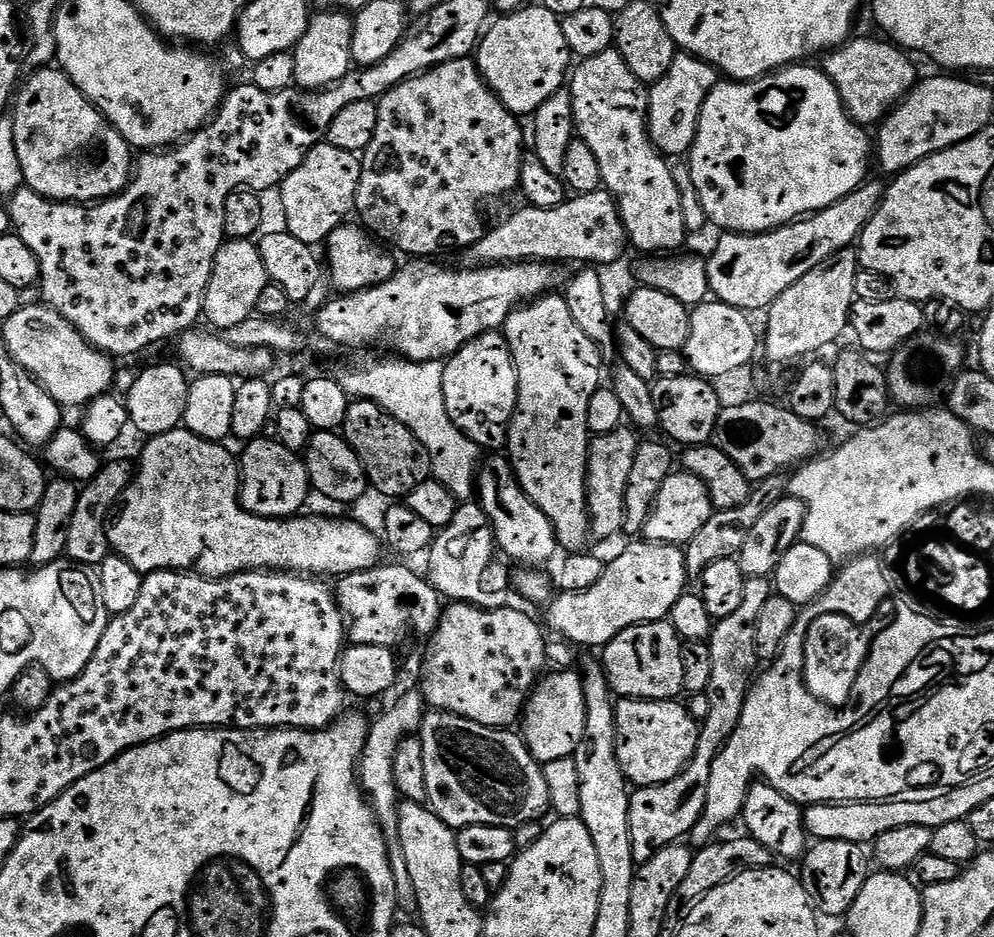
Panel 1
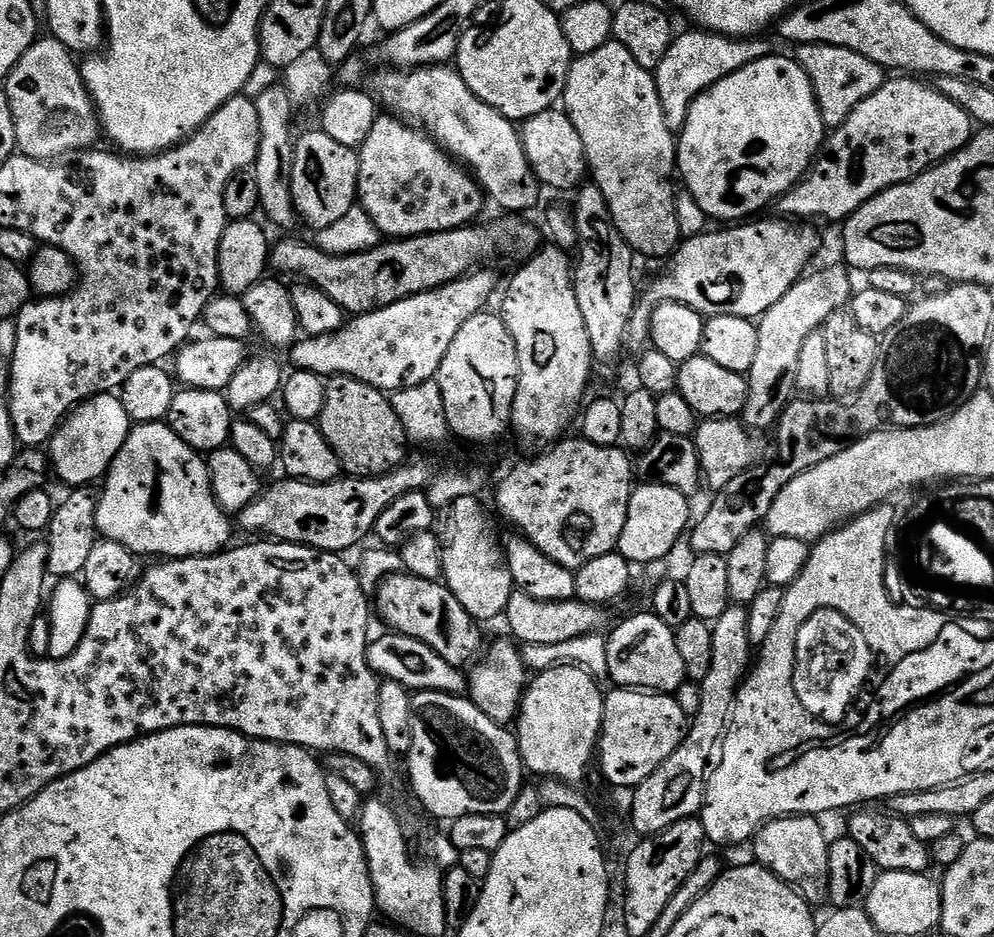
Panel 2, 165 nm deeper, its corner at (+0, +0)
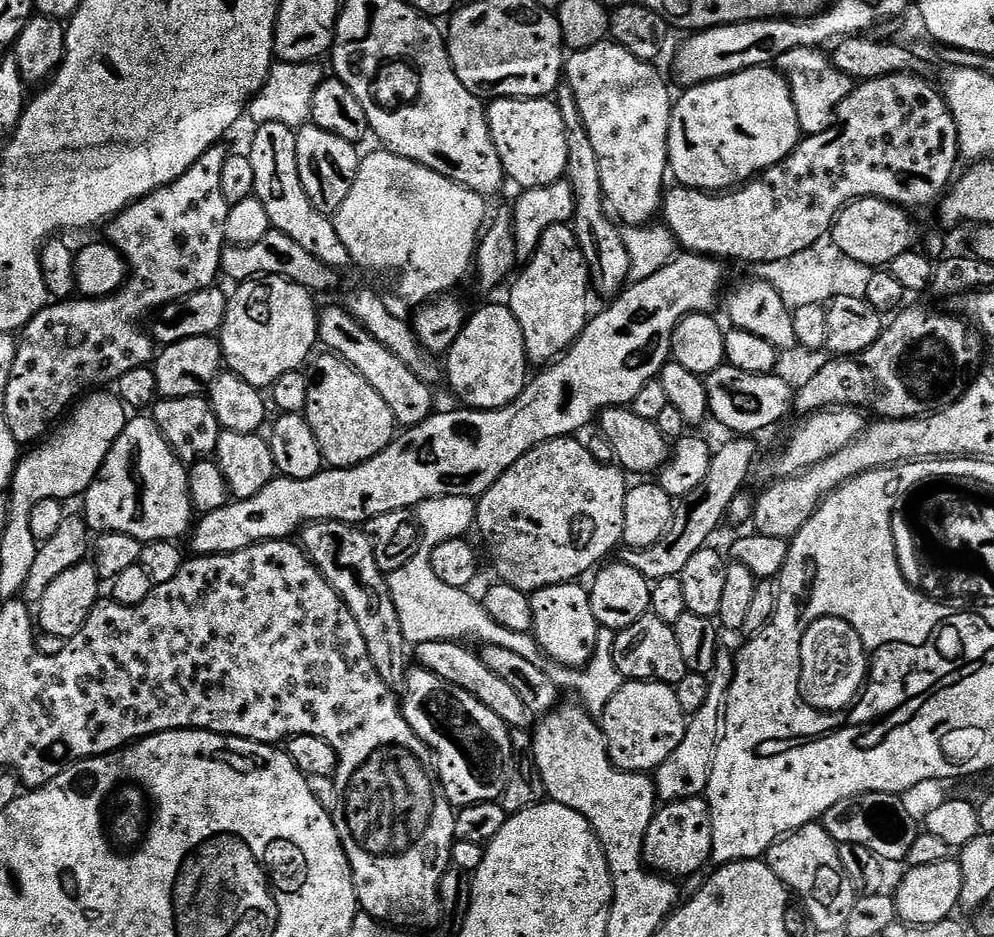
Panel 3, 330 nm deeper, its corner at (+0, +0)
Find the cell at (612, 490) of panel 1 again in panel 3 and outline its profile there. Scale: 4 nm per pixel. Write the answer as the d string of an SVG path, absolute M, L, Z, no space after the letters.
M563 436L530 450L522 458L518 458L518 462L514 466L510 466L510 470L506 470L506 474L502 474L502 478L498 478L498 482L494 482L494 486L490 486L490 490L486 490L486 494L479 497L476 504L475 527L480 528L485 542L488 543L489 550L492 551L493 558L496 559L496 572L500 575L497 577L503 583L514 586L523 592L531 594L546 586L579 581L583 572L589 571L588 573L591 573L597 565L607 561L611 557L608 555L616 547L619 549L624 539L624 511L626 510L626 494L630 487L629 481L624 481L626 479L625 473L619 467L598 462L598 458L594 458L594 454L590 454L587 443L580 441L579 444L578 441L579 439Z

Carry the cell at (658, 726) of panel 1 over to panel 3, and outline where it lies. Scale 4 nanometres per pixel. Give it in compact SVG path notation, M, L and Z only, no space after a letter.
M629 680L624 682L612 698L602 715L604 741L608 744L608 756L621 772L655 773L657 768L678 750L678 742L688 729L689 717L685 716L682 706L678 706L678 694L670 684L660 684L657 680Z

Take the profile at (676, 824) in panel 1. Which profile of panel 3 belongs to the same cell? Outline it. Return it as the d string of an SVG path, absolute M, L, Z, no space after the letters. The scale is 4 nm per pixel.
M722 650L716 659L716 669L710 677L710 698L706 698L702 710L698 710L698 714L689 719L686 734L682 742L678 742L678 750L674 750L674 754L670 754L670 758L666 758L666 762L662 762L662 766L654 773L656 794L661 801L689 800L695 796L703 797L707 793L720 737L724 734L728 691L735 673L736 662L733 653Z

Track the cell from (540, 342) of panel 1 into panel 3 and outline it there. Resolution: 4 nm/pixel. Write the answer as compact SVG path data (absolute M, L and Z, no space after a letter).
M559 224L546 232L540 247L525 264L528 265L524 273L522 268L515 277L512 297L507 297L506 303L522 326L529 361L540 364L536 366L547 366L559 360L584 333L594 312L588 305L588 292L593 291L592 278L575 230L568 224Z

